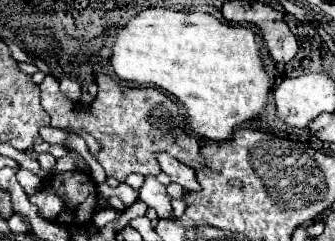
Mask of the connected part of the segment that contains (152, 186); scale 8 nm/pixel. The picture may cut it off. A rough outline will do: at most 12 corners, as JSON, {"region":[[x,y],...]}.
{"region":[[145,177],[139,199],[159,219],[175,219],[171,197],[155,177]]}

